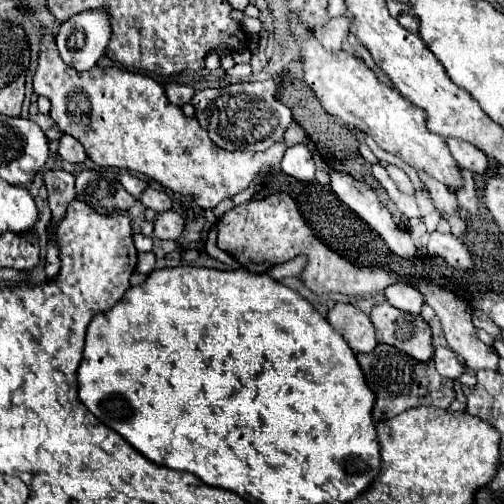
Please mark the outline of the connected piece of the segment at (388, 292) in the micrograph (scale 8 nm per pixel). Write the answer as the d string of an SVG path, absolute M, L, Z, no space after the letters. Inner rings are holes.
M392 284L384 290L384 296L394 308L400 308L412 314L420 314L422 304L424 304L422 294L410 284Z

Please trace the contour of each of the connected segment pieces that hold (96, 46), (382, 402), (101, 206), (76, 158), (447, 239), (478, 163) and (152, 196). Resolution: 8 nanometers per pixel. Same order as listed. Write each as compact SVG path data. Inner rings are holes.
M88 10L76 14L60 26L60 34L56 36L60 58L80 72L90 70L104 54L110 34L106 10Z
M378 344L372 352L368 354L358 354L356 356L368 386L374 390L376 394L376 406L374 406L374 420L386 420L386 418L394 418L396 414L410 410L410 408L418 408L418 406L438 406L438 408L448 408L452 404L452 400L456 398L456 390L454 390L454 382L448 378L442 378L436 372L434 362L418 362L414 358L410 358L408 354L400 352L394 346L388 344Z
M82 170L76 174L76 200L86 202L102 214L110 214L112 210L126 212L136 202L118 182L118 176L106 170Z
M62 134L60 142L58 142L58 154L60 154L64 160L72 162L72 164L78 164L78 162L84 162L84 160L86 160L84 148L82 148L72 136L66 136L66 134Z
M436 230L430 232L428 254L444 258L446 264L454 270L460 270L460 272L472 270L472 256L470 256L468 248L452 234L440 234Z
M448 138L446 142L448 142L450 152L452 152L454 160L458 162L458 166L464 166L476 174L486 172L488 158L486 158L486 154L482 154L482 150L478 150L474 144L462 142L460 138Z
M146 188L140 196L140 202L146 206L146 208L152 208L156 212L164 212L164 210L170 210L172 208L172 200L168 198L166 192L158 192L154 188Z

